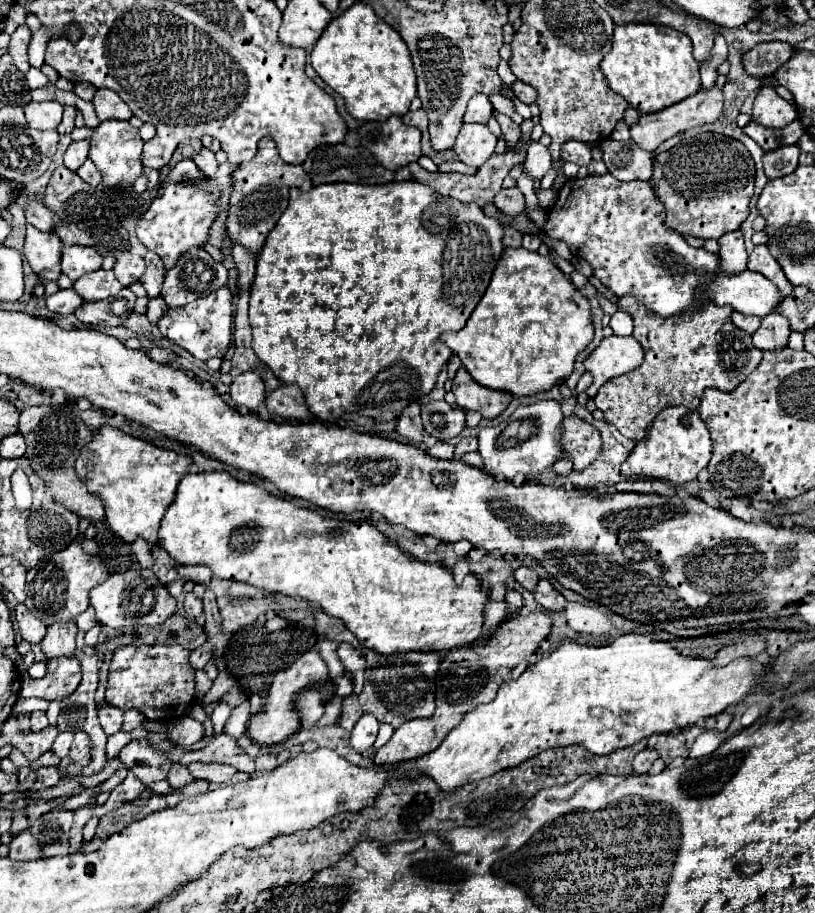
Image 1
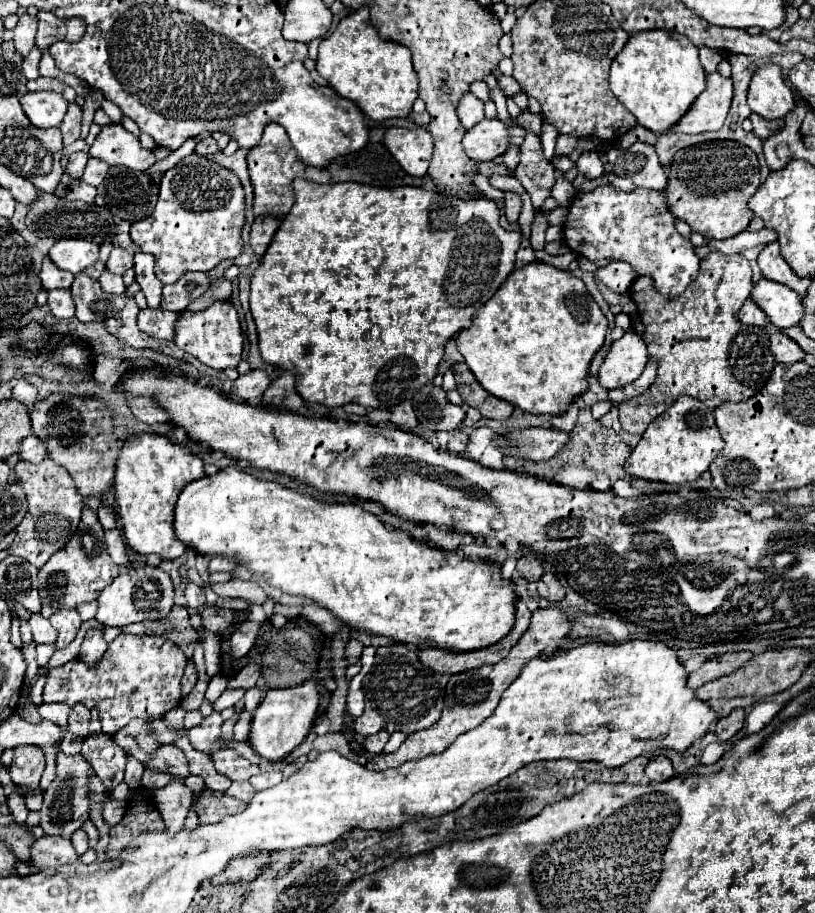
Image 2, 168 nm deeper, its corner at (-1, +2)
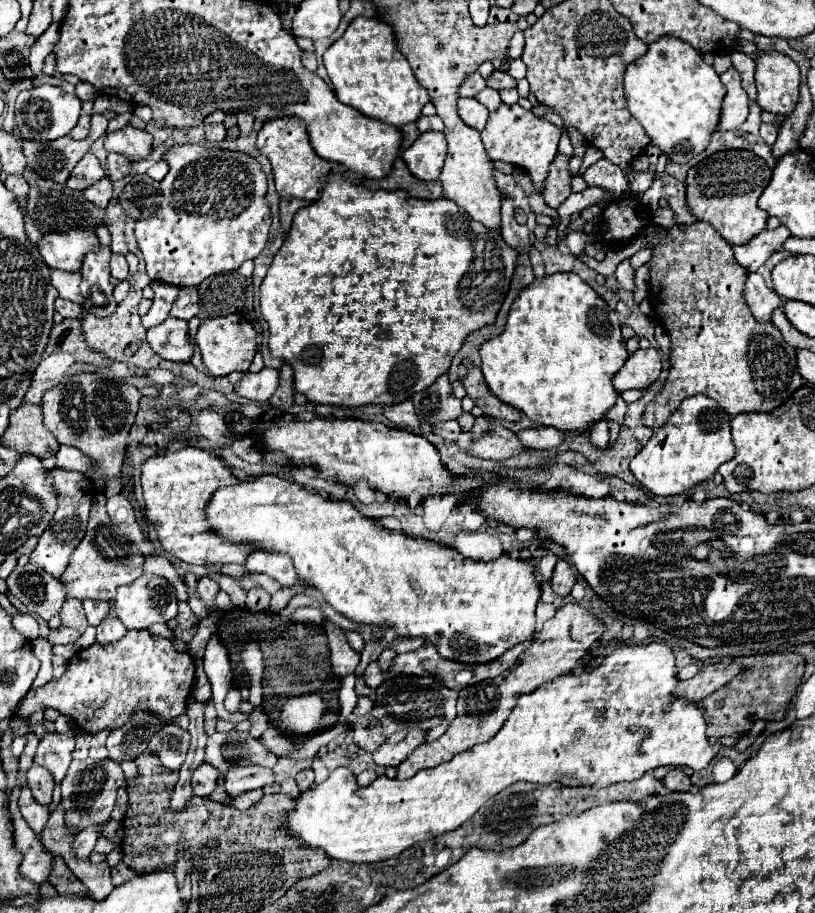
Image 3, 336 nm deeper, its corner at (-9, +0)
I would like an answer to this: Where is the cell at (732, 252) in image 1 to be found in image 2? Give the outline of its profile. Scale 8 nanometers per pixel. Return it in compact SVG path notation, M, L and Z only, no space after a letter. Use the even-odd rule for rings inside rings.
M710 252L702 260L698 278L686 288L682 298L662 298L650 278L632 282L628 294L636 302L640 322L644 324L640 336L648 346L648 358L658 364L658 376L644 394L616 404L626 432L644 434L648 424L684 394L714 410L728 400L742 402L762 388L774 366L766 334L740 334L742 324L736 318L736 312L750 296L750 286L752 270L748 260L742 254L722 252Z

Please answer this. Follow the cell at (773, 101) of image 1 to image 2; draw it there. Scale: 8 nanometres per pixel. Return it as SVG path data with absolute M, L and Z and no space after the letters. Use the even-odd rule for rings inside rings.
M768 64L756 70L748 90L748 106L766 120L784 118L796 106L778 66Z

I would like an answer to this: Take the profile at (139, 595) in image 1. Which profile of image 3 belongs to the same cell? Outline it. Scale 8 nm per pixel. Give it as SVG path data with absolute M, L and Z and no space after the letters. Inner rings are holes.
M140 576L138 580L134 580L128 586L120 586L118 594L116 594L116 610L118 610L118 618L122 620L122 624L126 628L150 628L156 622L168 622L178 614L178 598L176 598L176 590L174 586L160 576Z

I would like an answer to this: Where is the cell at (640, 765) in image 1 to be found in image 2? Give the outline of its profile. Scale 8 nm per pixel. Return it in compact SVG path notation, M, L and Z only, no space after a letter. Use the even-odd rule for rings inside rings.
M660 754L660 756L654 756L648 766L646 766L646 778L650 782L662 782L662 780L668 780L674 776L674 768L672 768L672 762Z

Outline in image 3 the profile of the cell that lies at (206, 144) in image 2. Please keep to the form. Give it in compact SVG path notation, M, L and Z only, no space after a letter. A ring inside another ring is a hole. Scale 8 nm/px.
M212 124L212 126L206 128L206 140L208 140L212 146L220 144L224 138L226 138L226 128L224 128L224 124Z

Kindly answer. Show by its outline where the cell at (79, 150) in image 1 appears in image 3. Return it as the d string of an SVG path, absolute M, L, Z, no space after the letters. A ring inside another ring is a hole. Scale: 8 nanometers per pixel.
M88 152L88 154L76 164L76 168L72 170L66 186L72 188L72 190L86 190L86 188L90 188L92 184L96 184L98 180L102 180L104 176L106 176L106 172L104 172L104 168L100 166L98 158Z

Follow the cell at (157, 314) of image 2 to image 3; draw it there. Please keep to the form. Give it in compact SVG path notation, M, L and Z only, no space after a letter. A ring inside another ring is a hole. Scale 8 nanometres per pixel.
M174 316L148 330L148 344L160 358L170 362L190 362L194 354L188 338L188 322Z

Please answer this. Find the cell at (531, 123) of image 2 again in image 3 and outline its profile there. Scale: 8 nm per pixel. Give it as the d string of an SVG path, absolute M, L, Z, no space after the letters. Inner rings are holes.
M538 104L538 106L534 106L532 108L532 112L536 114L536 116L540 116L540 118L546 118L546 120L550 120L552 124L556 124L556 126L564 126L564 122L562 122L562 118L550 108L550 106L544 106L544 104Z

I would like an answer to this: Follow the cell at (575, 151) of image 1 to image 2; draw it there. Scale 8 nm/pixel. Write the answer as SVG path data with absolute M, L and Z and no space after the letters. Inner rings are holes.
M582 152L576 160L576 168L586 178L598 178L604 174L604 166L600 166L600 156L596 152Z

